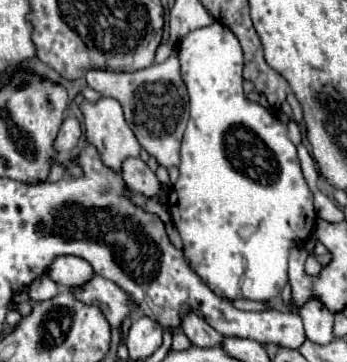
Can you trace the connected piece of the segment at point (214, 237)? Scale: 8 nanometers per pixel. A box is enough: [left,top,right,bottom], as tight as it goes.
[167,23,317,301]

